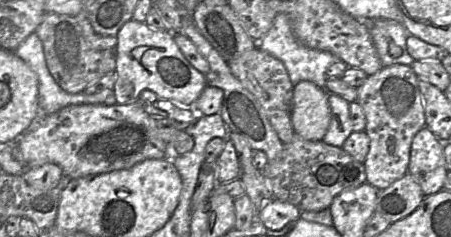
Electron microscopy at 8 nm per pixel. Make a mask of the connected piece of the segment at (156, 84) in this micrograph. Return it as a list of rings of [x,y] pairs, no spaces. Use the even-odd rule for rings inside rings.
[[[127,21],[118,31],[115,47],[117,79],[113,92],[116,104],[127,105],[136,103],[143,90],[154,92],[163,99],[171,100],[182,106],[193,107],[202,91],[208,86],[204,74],[195,69],[184,57],[174,40],[174,35],[167,30],[154,30],[145,22]]]

